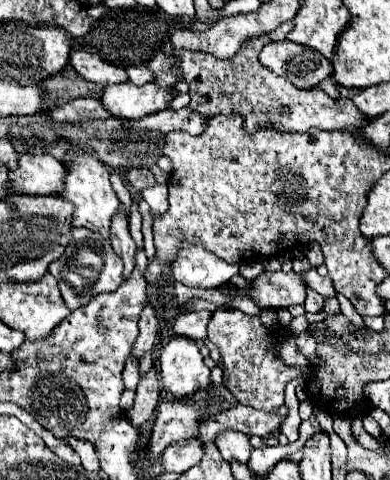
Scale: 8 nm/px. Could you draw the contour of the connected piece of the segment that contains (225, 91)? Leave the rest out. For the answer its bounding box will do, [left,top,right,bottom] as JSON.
[163,34,367,132]

